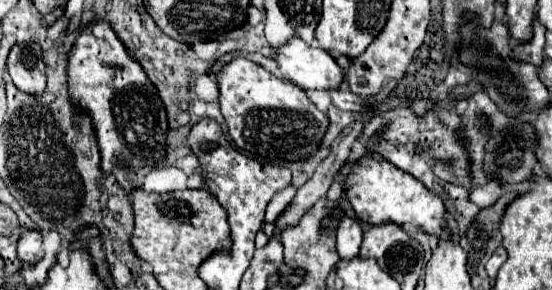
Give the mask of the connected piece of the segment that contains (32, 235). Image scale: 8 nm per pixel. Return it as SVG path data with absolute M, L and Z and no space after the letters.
M24 229L22 237L20 237L20 243L18 243L18 257L24 263L30 263L30 265L36 265L44 257L42 235L36 229L34 231Z

